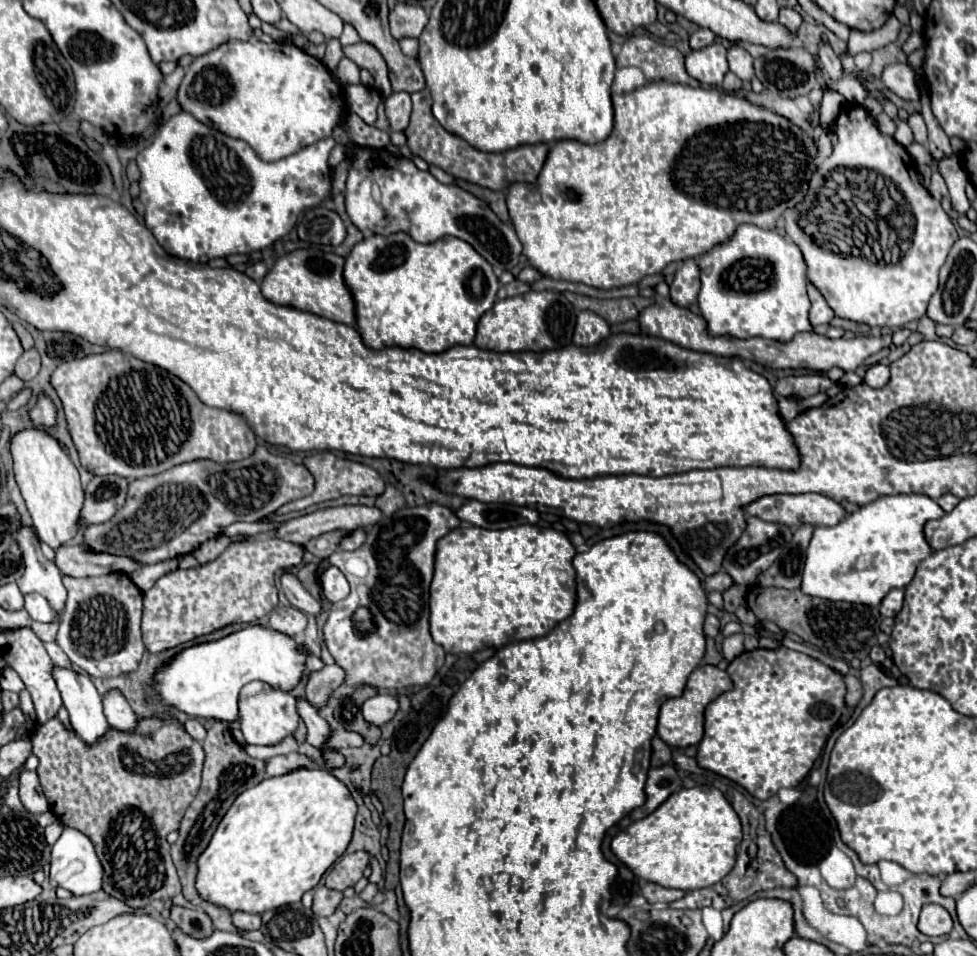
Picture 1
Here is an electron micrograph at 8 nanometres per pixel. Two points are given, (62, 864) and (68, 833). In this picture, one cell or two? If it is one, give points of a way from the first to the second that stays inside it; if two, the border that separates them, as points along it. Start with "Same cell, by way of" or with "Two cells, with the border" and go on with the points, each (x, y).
Same cell, by way of (63, 863)

